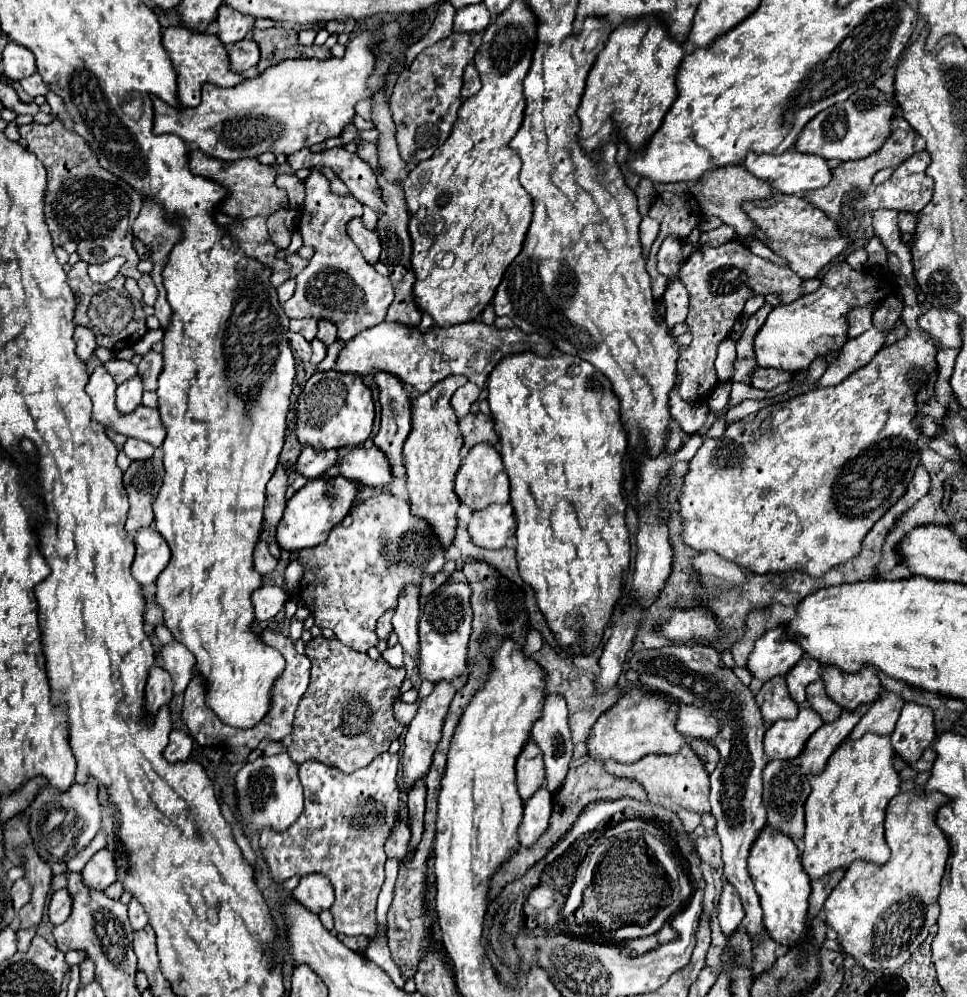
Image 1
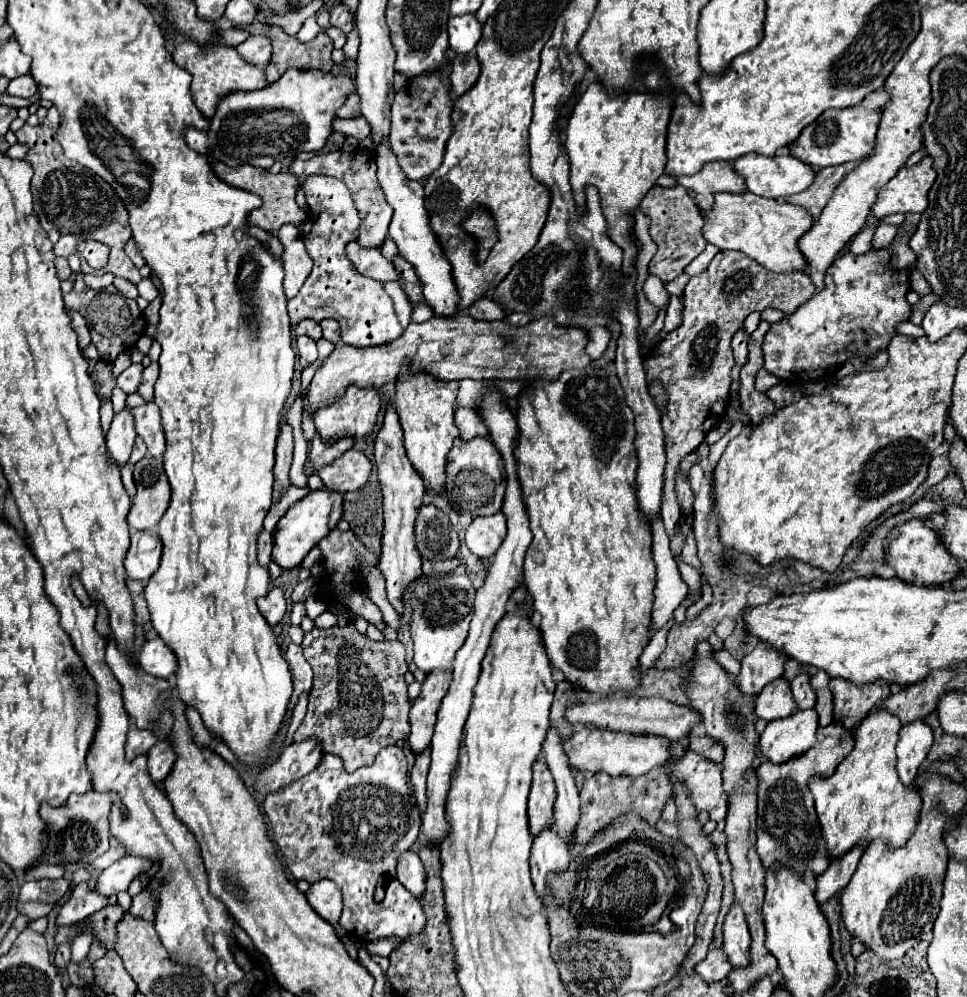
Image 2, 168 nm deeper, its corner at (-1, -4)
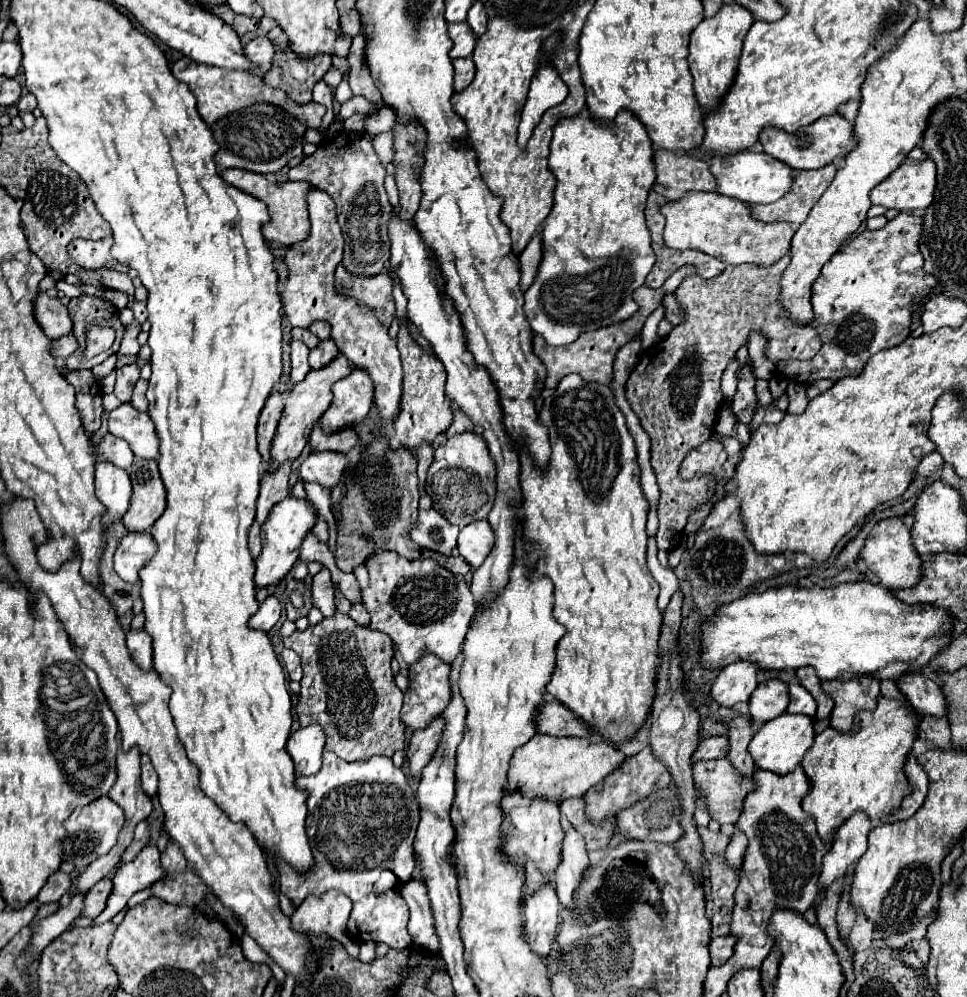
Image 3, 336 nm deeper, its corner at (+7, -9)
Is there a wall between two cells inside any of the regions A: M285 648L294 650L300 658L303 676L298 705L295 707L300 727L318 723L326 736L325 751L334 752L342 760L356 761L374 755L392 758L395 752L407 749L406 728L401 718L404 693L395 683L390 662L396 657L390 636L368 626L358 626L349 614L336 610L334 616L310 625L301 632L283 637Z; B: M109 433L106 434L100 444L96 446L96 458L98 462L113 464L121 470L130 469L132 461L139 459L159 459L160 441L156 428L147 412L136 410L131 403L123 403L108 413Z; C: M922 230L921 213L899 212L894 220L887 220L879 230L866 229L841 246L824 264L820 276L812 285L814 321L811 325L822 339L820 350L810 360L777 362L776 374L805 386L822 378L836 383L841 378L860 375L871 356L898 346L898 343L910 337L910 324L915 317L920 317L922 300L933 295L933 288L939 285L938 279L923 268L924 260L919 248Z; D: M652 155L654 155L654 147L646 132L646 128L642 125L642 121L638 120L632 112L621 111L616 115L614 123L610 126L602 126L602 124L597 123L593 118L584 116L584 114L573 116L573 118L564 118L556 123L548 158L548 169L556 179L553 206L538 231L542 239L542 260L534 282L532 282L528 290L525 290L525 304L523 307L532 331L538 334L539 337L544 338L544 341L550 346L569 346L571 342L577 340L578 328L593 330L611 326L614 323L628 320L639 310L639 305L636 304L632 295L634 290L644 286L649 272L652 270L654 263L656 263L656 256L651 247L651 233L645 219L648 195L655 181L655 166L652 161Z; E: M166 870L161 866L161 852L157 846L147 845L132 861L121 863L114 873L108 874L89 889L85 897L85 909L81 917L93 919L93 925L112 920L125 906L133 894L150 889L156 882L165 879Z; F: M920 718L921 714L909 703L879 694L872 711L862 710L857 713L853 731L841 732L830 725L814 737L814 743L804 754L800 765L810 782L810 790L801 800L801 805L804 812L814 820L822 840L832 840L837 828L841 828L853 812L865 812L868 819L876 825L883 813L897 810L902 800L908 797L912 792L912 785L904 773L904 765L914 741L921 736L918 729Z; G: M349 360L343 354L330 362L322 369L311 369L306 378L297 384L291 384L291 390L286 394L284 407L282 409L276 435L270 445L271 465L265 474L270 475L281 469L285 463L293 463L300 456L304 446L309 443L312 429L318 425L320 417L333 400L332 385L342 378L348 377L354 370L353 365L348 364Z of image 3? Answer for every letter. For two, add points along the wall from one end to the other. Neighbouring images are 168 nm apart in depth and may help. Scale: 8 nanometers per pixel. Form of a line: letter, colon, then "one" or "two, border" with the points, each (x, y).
A: one
B: two, border (109, 433), (111, 432), (120, 437), (129, 446), (135, 457)
C: one
D: one
E: two, border (113, 873), (111, 875), (112, 889), (103, 910), (93, 919)
F: one
G: one

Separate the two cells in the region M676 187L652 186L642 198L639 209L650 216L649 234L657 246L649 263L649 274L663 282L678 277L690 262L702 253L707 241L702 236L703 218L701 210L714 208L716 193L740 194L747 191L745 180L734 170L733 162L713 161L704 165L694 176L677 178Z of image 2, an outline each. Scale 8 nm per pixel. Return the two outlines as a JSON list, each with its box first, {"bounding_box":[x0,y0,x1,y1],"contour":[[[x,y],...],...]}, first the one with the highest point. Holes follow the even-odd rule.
[{"bounding_box":[677,161,747,210],"contour":[[[713,161],[694,176],[677,178],[701,210],[714,208],[716,193],[740,194],[747,191],[745,180],[734,170],[733,162]]]},{"bounding_box":[639,184,707,282],"contour":[[[680,184],[670,188],[652,186],[642,198],[639,209],[646,216],[650,216],[649,234],[657,246],[656,253],[649,263],[649,274],[654,274],[663,282],[669,282],[678,277],[682,270],[705,249],[707,241],[702,236],[701,209]]]}]

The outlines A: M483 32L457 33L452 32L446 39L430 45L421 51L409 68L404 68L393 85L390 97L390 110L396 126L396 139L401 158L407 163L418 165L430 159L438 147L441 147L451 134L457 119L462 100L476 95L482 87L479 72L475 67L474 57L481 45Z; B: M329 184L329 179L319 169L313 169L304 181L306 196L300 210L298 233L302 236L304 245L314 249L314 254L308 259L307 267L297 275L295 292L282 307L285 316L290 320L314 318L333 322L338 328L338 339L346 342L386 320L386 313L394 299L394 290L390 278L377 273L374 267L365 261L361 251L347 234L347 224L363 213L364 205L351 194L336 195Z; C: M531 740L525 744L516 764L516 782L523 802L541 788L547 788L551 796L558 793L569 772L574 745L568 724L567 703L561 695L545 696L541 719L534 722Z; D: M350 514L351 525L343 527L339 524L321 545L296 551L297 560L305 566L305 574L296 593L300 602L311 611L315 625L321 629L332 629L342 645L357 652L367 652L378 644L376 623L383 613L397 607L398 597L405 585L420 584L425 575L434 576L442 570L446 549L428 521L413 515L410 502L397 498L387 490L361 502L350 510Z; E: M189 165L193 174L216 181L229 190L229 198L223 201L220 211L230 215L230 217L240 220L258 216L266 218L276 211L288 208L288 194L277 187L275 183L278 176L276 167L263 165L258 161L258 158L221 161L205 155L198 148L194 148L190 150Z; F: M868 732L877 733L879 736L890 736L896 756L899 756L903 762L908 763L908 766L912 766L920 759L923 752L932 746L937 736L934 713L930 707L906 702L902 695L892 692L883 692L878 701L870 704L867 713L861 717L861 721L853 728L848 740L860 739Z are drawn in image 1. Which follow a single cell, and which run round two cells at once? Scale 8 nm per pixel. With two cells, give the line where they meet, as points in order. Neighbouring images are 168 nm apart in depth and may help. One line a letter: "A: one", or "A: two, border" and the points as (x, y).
A: two, border (473, 60), (464, 67), (462, 73), (459, 91), (462, 99)
B: one
C: two, border (531, 740), (542, 752), (545, 786)
D: one
E: one
F: two, border (905, 701), (898, 718), (890, 735)

